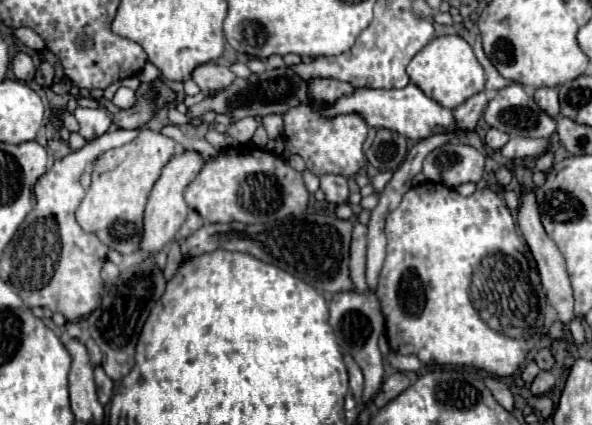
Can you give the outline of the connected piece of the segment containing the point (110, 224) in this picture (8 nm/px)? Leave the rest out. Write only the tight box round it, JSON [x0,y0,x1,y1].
[76,128,176,256]

